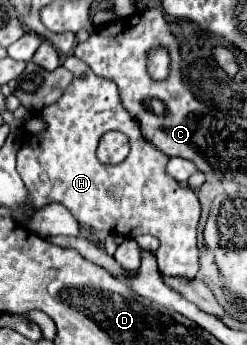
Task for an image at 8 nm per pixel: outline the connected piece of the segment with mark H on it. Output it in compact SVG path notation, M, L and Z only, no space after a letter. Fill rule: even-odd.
M71 56L71 72L77 84L67 88L65 106L43 108L39 118L45 122L45 130L39 134L21 132L19 136L17 172L31 198L31 208L61 202L81 226L121 236L133 236L139 228L139 236L157 236L161 240L161 248L155 255L159 272L163 272L163 276L183 278L185 282L193 280L199 272L199 198L191 188L181 188L165 174L169 156L143 140L139 124L123 108L113 80L95 76L91 68L75 56ZM81 74L85 74L85 78L81 78ZM109 130L127 134L131 142L127 160L117 166L97 160L97 144Z

